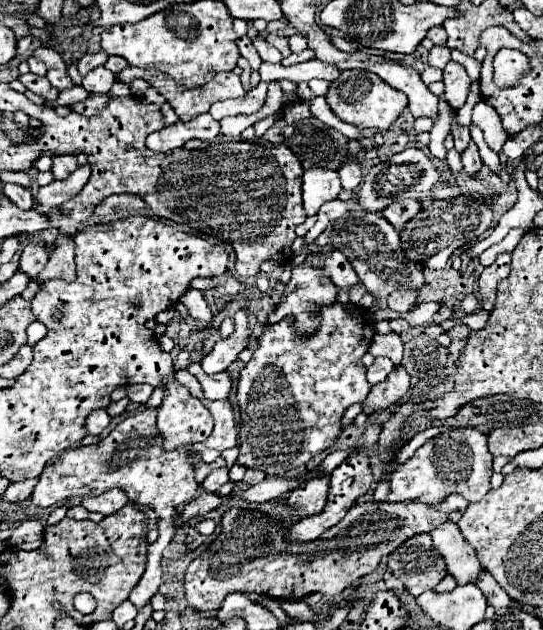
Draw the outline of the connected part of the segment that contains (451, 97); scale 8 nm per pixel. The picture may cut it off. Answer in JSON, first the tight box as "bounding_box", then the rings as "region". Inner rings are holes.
{"bounding_box":[443,62,471,110],"region":[[[449,62],[443,70],[443,84],[445,84],[445,100],[453,110],[459,110],[469,94],[471,78],[467,76],[467,70],[459,62]]]}

